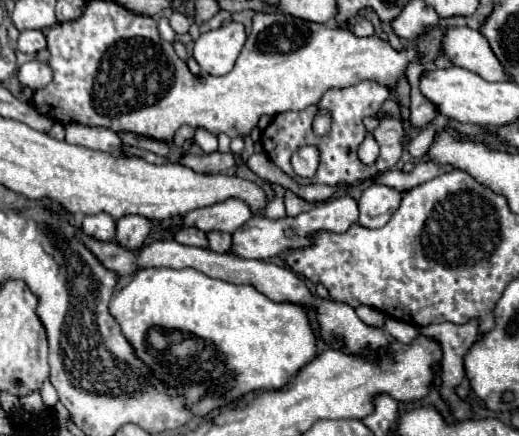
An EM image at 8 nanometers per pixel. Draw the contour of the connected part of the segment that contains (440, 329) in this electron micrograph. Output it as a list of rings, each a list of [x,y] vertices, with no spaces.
[[[469,320],[467,324],[435,324],[421,328],[425,336],[435,340],[443,350],[443,386],[441,394],[445,400],[451,402],[453,414],[457,420],[471,418],[471,408],[467,402],[459,400],[455,394],[455,386],[463,382],[465,370],[463,370],[463,354],[469,350],[469,346],[479,338],[479,320]]]

